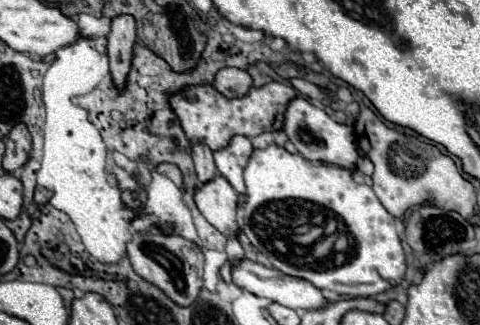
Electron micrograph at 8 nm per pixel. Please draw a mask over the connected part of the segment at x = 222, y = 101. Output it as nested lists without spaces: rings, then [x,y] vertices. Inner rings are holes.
[[[266,83],[262,87],[252,87],[244,97],[226,99],[212,85],[196,85],[192,95],[180,93],[180,97],[172,97],[172,111],[176,113],[186,137],[190,141],[202,141],[212,151],[224,147],[232,135],[256,137],[264,131],[282,129],[284,111],[290,99],[294,99],[298,91],[288,83]]]

